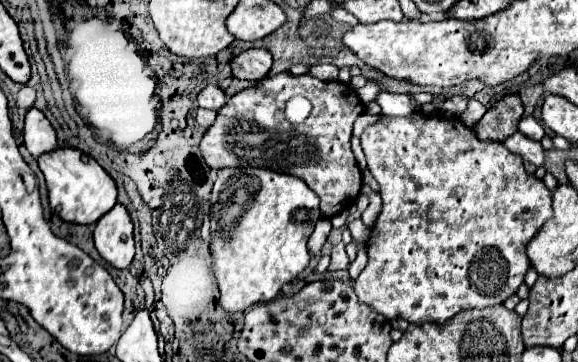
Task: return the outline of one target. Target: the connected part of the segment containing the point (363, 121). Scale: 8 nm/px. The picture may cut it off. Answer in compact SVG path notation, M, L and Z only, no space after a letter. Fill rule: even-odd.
M367 112L361 114L353 125L353 136L360 137L364 130L381 119L380 115L372 115Z

